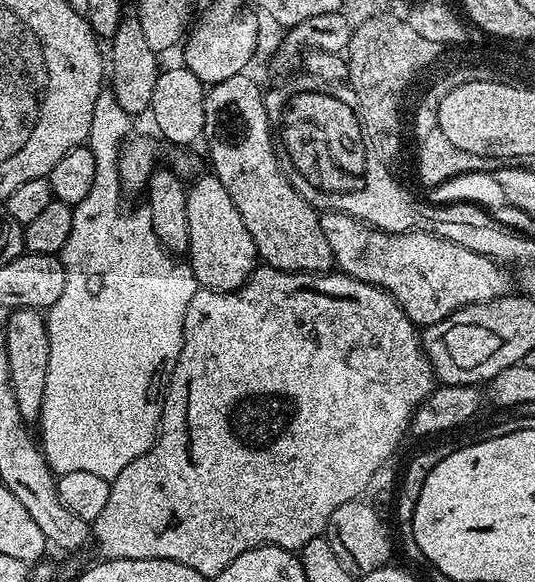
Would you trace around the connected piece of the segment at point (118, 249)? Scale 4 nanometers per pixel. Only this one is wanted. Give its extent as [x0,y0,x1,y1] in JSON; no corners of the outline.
[36,91,200,479]

